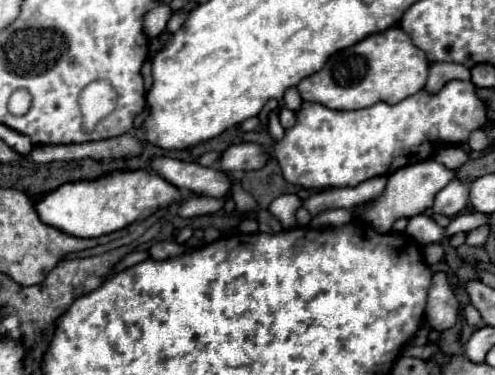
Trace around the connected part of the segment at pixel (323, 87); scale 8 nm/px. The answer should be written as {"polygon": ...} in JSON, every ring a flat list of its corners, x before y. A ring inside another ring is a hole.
{"polygon":[[389,27,331,55,321,71,305,77,297,85,297,91,303,101,321,103,337,111,353,111,371,107,381,101,395,105,421,91,427,81,427,75,429,61,425,59,425,53,413,47,405,31]]}

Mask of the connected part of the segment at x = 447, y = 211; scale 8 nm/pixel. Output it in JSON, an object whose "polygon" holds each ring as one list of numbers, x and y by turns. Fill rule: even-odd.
{"polygon":[[451,181,447,187,443,187,437,197,435,197,435,205,433,211,439,215,447,215,447,217,455,217,463,211,463,207,467,205,467,197,469,197,469,183,461,183,461,181]]}

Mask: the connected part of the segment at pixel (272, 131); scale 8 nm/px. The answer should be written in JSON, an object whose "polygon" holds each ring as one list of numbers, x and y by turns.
{"polygon":[[275,111,269,115,269,127,267,127,267,133,269,133,275,141,281,141,281,139,285,137,285,129,281,127,279,117,277,117,277,113,275,113]]}

